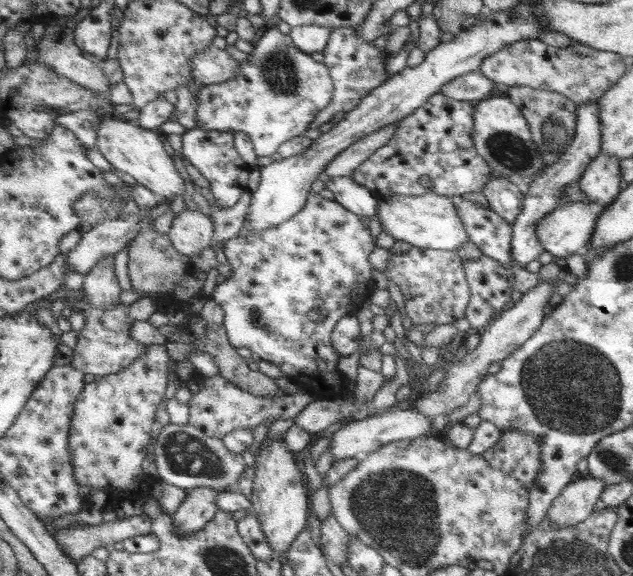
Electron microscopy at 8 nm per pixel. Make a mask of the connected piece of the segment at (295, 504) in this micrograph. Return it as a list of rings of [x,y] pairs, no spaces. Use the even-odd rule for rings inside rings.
[[[283,440],[263,446],[261,448],[261,458],[255,464],[255,468],[257,468],[255,486],[253,486],[253,492],[251,492],[253,512],[261,520],[265,536],[267,536],[269,546],[275,552],[275,556],[277,558],[287,556],[287,552],[297,542],[299,534],[305,532],[307,526],[309,526],[307,518],[309,518],[311,504],[309,504],[307,494],[303,490],[303,484],[305,484],[307,476],[297,468],[293,452],[289,450],[289,446]]]

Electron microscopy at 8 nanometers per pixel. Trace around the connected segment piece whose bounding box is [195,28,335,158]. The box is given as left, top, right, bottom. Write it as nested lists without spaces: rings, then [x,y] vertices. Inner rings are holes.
[[[267,28],[261,40],[253,46],[253,52],[247,56],[247,60],[239,62],[239,74],[235,78],[221,84],[199,84],[195,94],[195,128],[207,132],[243,132],[251,138],[259,158],[271,158],[283,144],[311,128],[311,124],[333,100],[333,90],[335,88],[327,64],[317,62],[311,58],[311,54],[303,52],[293,42],[291,34],[283,34],[279,28]]]

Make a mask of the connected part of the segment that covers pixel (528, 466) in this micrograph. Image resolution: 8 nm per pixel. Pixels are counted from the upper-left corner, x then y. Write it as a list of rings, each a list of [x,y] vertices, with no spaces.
[[[503,432],[501,440],[481,456],[491,468],[515,476],[525,490],[531,488],[531,482],[541,468],[539,442],[535,442],[533,436],[525,436],[521,432]]]

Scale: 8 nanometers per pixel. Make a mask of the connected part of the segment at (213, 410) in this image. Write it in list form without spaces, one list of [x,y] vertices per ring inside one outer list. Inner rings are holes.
[[[221,374],[215,378],[203,378],[203,392],[195,394],[191,402],[191,414],[189,414],[189,426],[199,428],[205,436],[223,440],[231,432],[247,430],[253,432],[259,424],[269,424],[275,420],[295,420],[303,408],[307,408],[311,402],[315,402],[315,394],[311,390],[303,390],[299,394],[287,396],[255,396],[241,388],[237,388],[233,382],[227,382]]]

